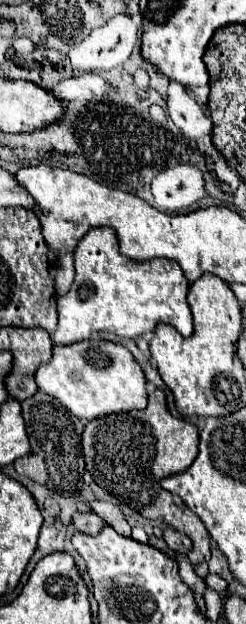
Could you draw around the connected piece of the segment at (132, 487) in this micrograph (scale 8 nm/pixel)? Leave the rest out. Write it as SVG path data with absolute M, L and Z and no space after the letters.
M162 390L148 396L148 406L144 410L108 414L88 422L82 434L82 452L86 470L98 486L140 512L144 518L162 520L184 532L194 544L194 550L188 554L194 566L210 560L210 536L202 520L198 520L186 506L176 506L174 496L160 486L162 478L186 470L198 454L198 428L188 420L170 416Z

